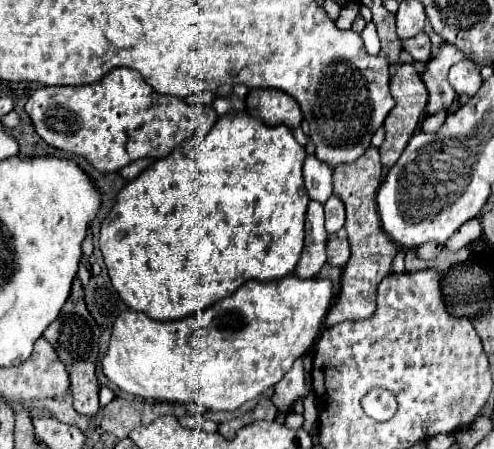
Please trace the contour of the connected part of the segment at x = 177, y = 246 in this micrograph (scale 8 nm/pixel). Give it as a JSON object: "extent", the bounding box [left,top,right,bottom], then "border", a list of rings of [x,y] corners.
{"extent":[99,114,309,322],"border":[[[241,114],[241,116],[219,118],[207,136],[191,138],[181,148],[173,150],[171,156],[157,160],[151,168],[147,168],[143,174],[139,174],[133,182],[129,182],[119,192],[117,206],[111,210],[109,220],[101,226],[103,238],[99,240],[99,248],[103,246],[105,266],[109,270],[109,278],[113,282],[115,290],[119,292],[121,300],[135,312],[143,312],[149,318],[159,320],[159,322],[169,322],[169,320],[181,320],[197,310],[213,306],[215,302],[233,294],[247,280],[267,282],[267,280],[277,280],[277,278],[293,274],[293,270],[301,258],[301,250],[303,250],[303,240],[305,240],[303,224],[305,224],[305,212],[307,212],[307,204],[309,204],[309,196],[307,196],[303,176],[301,176],[305,156],[307,156],[305,148],[293,138],[293,134],[287,126],[283,126],[283,124],[263,126],[259,120],[255,120],[247,114]]]}

